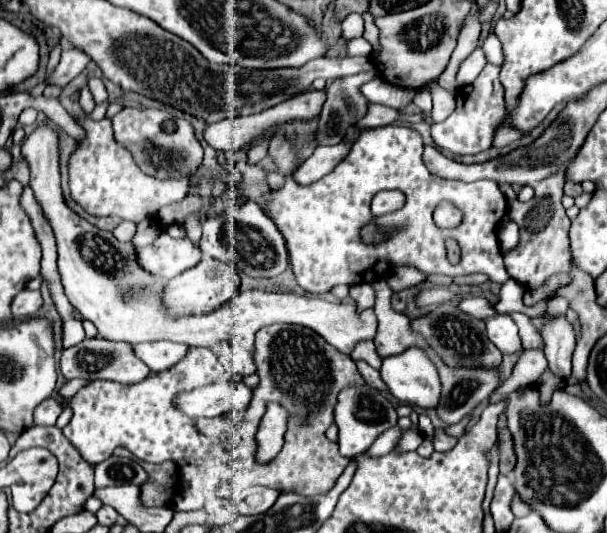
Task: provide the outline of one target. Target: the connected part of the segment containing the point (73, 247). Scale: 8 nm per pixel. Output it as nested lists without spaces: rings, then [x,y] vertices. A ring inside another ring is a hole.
[[[45,120],[43,124],[39,124],[31,132],[31,136],[25,138],[25,142],[21,146],[21,154],[31,170],[29,184],[33,186],[33,192],[37,194],[37,202],[41,202],[41,208],[55,230],[57,250],[59,250],[59,268],[61,268],[61,280],[65,286],[65,294],[67,294],[69,302],[73,302],[73,306],[83,314],[83,318],[91,320],[97,326],[97,330],[103,338],[125,340],[131,344],[139,344],[139,342],[147,342],[147,340],[171,340],[171,342],[179,342],[185,346],[207,346],[207,348],[211,348],[219,342],[229,342],[229,344],[245,348],[251,354],[254,352],[257,330],[263,326],[275,324],[275,322],[307,326],[307,328],[315,330],[317,334],[321,334],[339,352],[345,352],[345,354],[349,354],[357,342],[375,338],[377,316],[375,316],[373,308],[359,312],[355,302],[333,304],[333,302],[327,302],[321,298],[299,296],[293,292],[275,292],[275,290],[237,290],[235,296],[229,302],[225,302],[223,306],[219,306],[217,310],[211,310],[207,314],[183,314],[183,316],[173,318],[171,314],[167,314],[167,310],[161,302],[161,292],[165,288],[165,280],[157,278],[151,272],[141,268],[141,264],[137,262],[137,250],[135,250],[133,242],[119,242],[111,232],[103,232],[97,226],[91,226],[85,218],[77,216],[65,204],[63,190],[61,190],[61,174],[59,174],[59,154],[61,154],[59,136],[53,130],[51,120]]]

